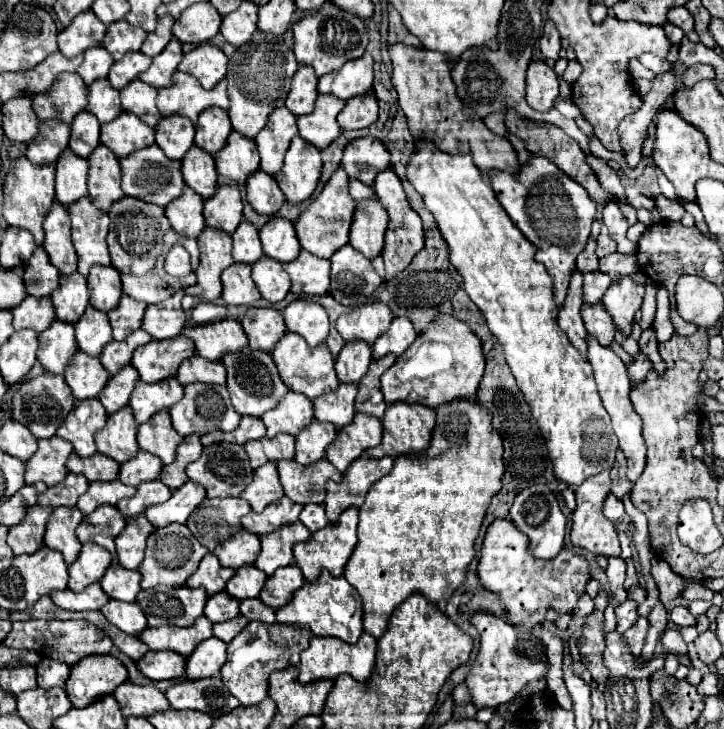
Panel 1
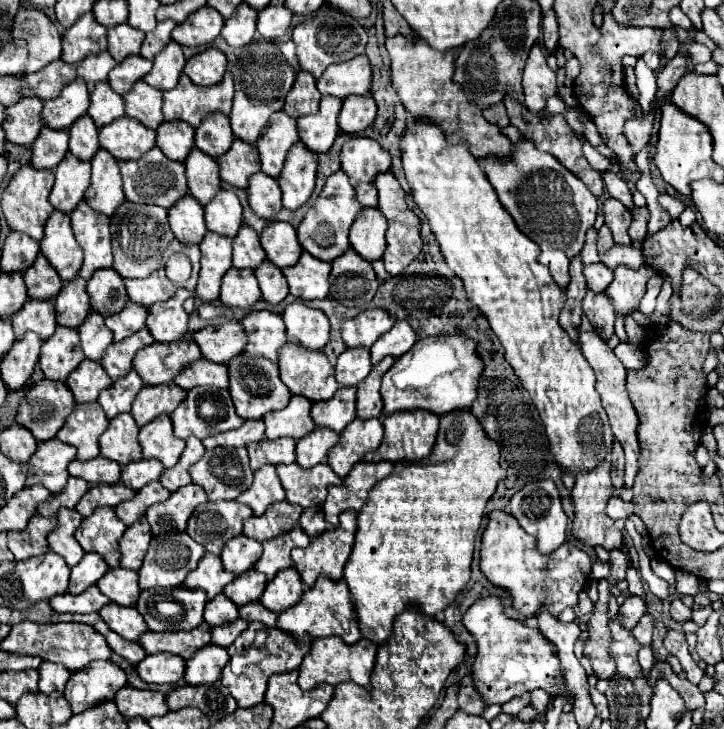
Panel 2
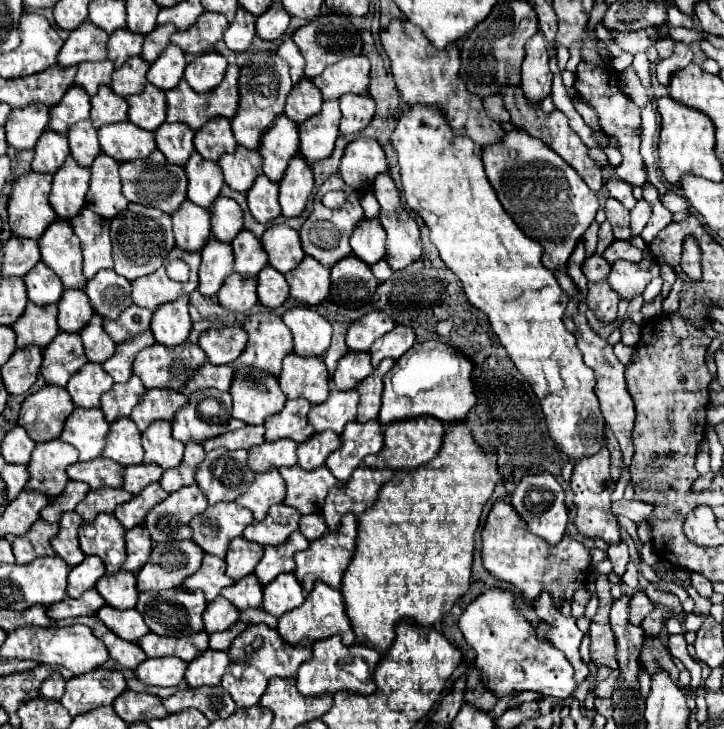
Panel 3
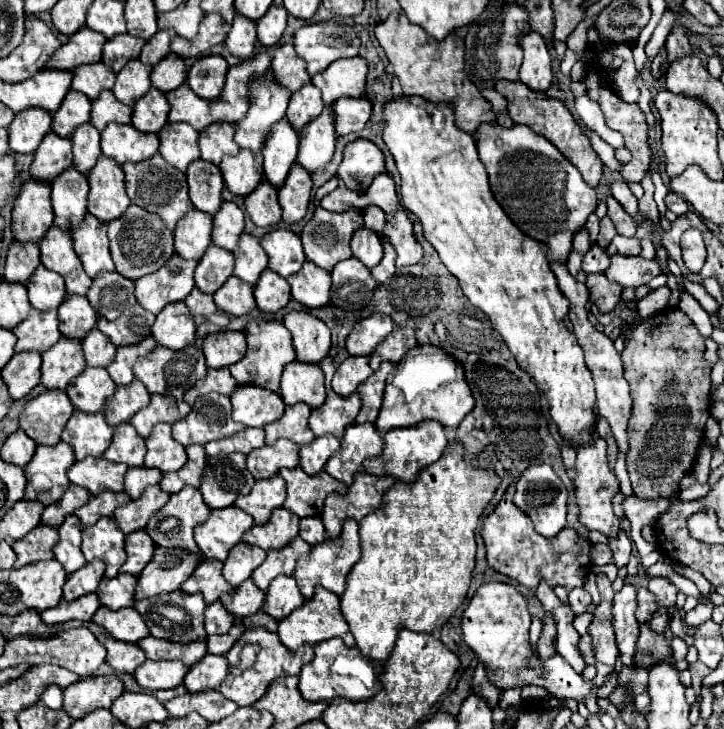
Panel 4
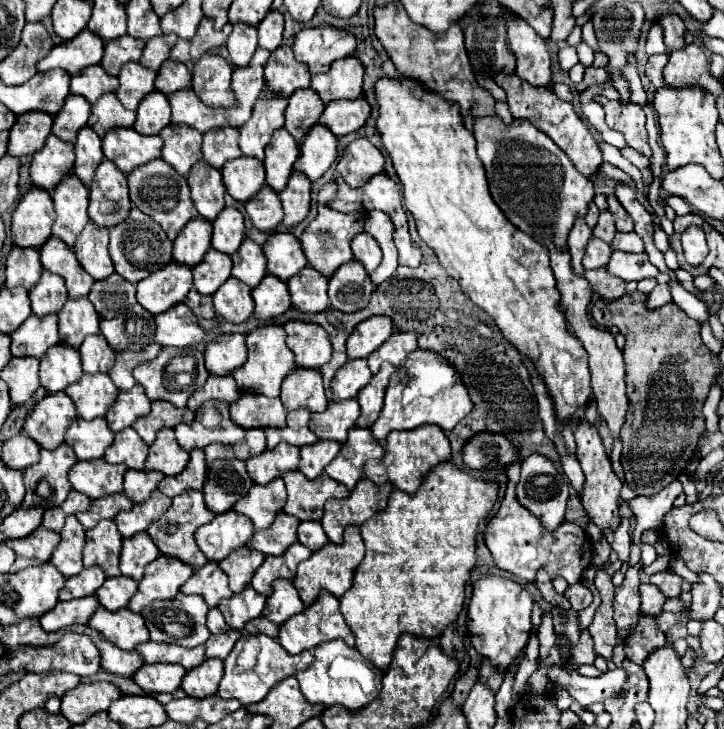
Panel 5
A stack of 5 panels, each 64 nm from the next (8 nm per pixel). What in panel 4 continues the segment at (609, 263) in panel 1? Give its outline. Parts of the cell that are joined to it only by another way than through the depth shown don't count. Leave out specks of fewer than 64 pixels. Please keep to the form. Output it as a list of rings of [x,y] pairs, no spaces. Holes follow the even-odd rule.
[[[616,236],[610,246],[606,248],[608,256],[614,254],[622,254],[622,256],[638,256],[640,254],[640,242],[636,238],[624,238],[624,236]]]

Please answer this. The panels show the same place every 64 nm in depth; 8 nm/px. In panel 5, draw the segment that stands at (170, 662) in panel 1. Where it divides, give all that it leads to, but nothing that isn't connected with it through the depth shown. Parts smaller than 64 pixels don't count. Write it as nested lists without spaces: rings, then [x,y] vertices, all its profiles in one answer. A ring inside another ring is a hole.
[[[144,664],[136,676],[134,682],[142,690],[154,690],[154,692],[174,692],[186,670],[180,664]]]

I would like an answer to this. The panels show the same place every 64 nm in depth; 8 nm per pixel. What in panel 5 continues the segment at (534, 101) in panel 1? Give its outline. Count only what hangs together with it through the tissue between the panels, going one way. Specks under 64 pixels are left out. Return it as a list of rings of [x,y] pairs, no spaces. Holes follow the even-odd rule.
[[[510,16],[506,24],[508,44],[518,60],[516,74],[532,86],[548,86],[552,80],[552,70],[546,42],[536,36],[536,32],[520,18],[516,20],[514,16]]]

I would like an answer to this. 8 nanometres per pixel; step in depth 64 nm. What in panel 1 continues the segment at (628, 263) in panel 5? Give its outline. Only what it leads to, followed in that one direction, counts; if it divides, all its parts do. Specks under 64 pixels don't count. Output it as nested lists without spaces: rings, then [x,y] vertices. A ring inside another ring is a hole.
[[[628,276],[614,282],[602,298],[606,312],[610,314],[616,328],[622,330],[624,336],[630,336],[632,332],[634,314],[640,308],[642,298],[644,298],[644,286],[632,282]]]

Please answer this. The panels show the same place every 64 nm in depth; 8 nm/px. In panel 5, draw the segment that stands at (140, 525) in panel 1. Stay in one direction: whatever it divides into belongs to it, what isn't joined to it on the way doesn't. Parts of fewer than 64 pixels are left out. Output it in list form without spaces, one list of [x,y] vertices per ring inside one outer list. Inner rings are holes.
[[[138,532],[136,536],[130,536],[124,540],[122,546],[122,558],[120,558],[120,570],[124,576],[134,578],[136,582],[142,580],[144,568],[158,556],[158,548],[152,542],[152,538],[146,532]]]

